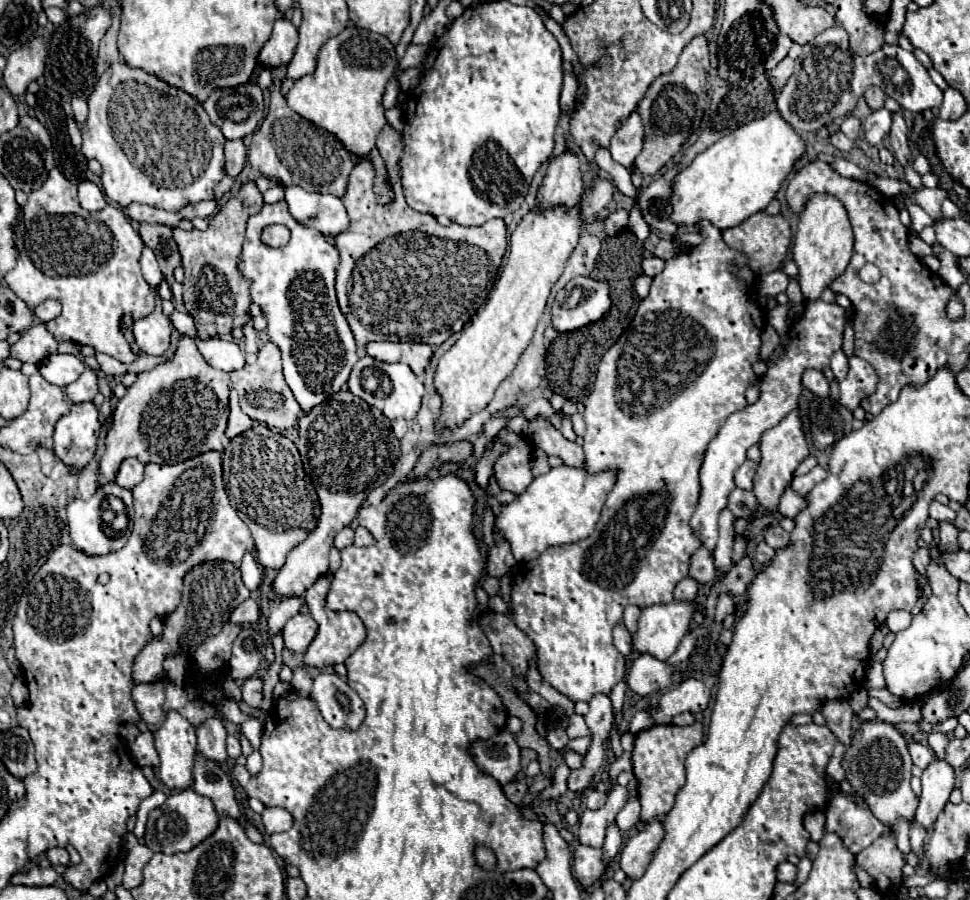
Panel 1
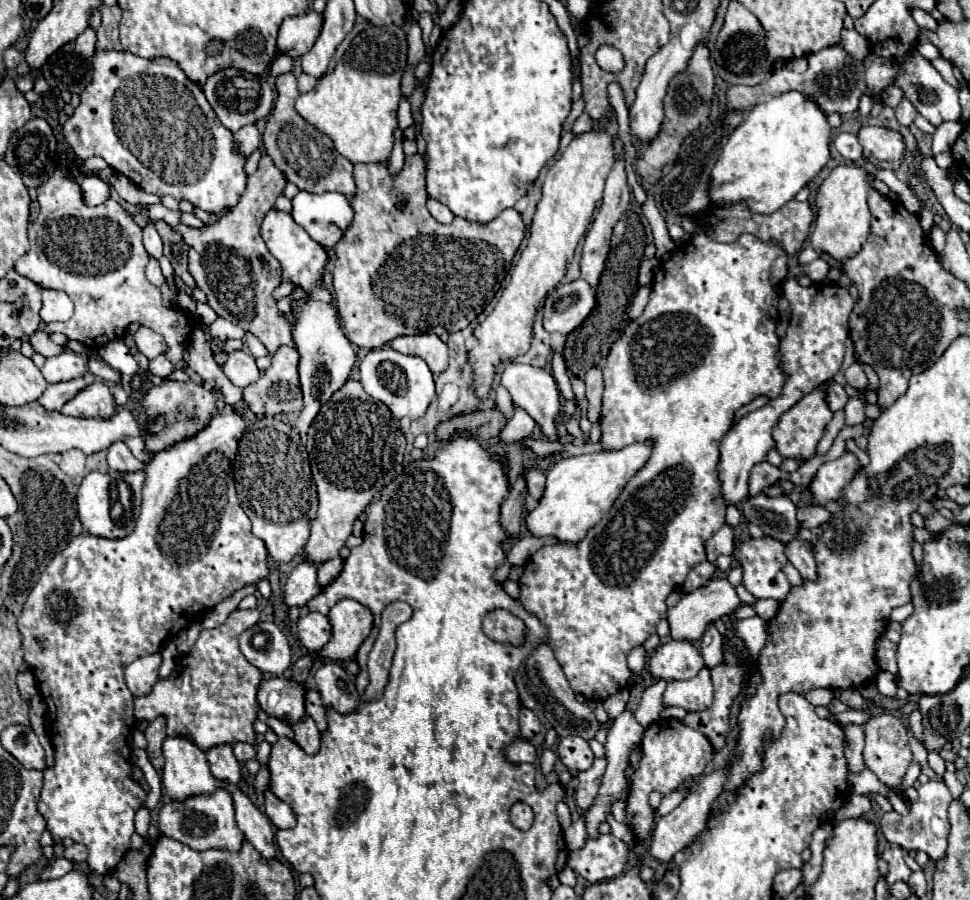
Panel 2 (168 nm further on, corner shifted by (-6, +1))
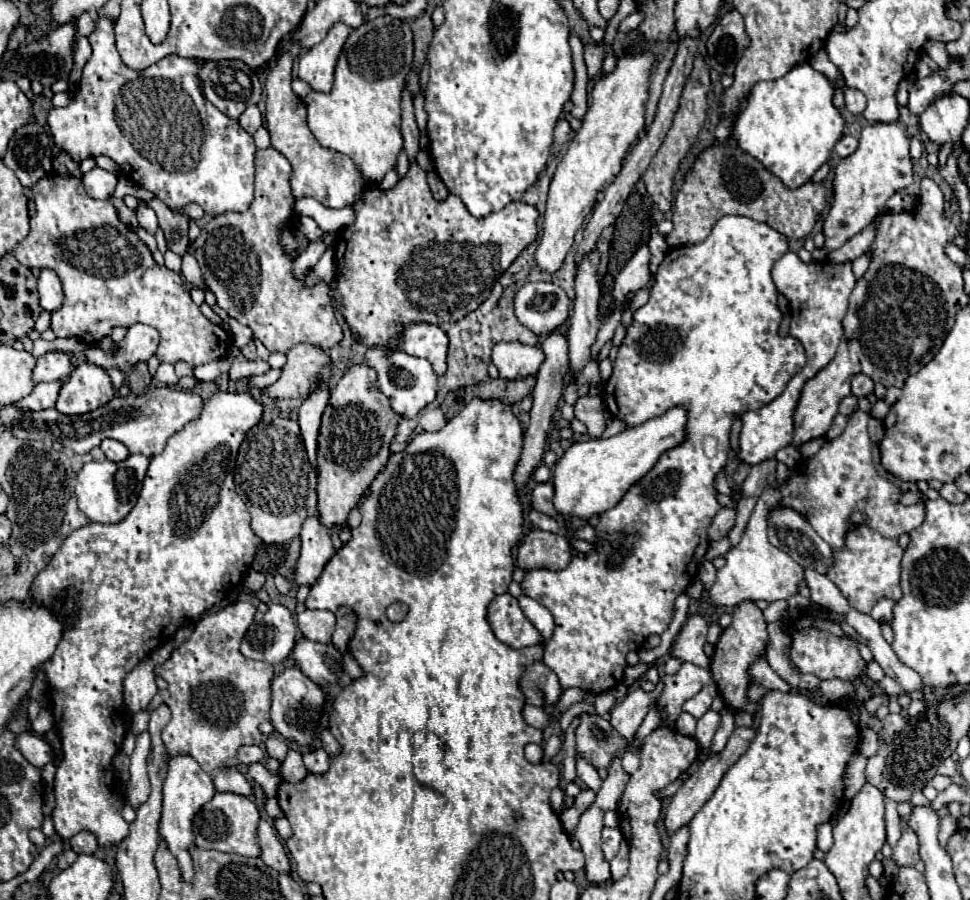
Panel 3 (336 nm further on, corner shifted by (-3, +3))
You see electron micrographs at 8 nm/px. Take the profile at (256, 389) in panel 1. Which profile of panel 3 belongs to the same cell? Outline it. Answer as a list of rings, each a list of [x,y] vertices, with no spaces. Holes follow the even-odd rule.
[[[294,345],[286,351],[280,379],[262,391],[270,399],[304,399],[310,393],[314,379],[328,363],[330,357],[326,351],[312,345]]]

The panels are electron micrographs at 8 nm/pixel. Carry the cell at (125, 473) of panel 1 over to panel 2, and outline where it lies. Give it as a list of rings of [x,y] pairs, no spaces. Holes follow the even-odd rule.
[[[113,443],[107,453],[107,463],[111,471],[141,471],[145,465],[133,457],[125,443]]]

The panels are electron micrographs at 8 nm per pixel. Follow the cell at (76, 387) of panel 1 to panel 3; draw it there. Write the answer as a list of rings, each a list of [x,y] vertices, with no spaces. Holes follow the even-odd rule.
[[[62,381],[38,383],[28,397],[18,401],[18,405],[24,407],[24,409],[30,409],[30,411],[40,411],[40,409],[54,407],[56,405],[56,397],[60,393],[60,385],[62,385]]]

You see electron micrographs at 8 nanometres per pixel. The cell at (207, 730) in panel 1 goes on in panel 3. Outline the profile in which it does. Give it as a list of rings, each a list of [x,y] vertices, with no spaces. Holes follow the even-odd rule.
[[[236,767],[218,769],[214,775],[214,787],[218,791],[230,791],[230,793],[238,793],[244,797],[248,797],[252,793],[250,783],[246,781],[246,777]]]

